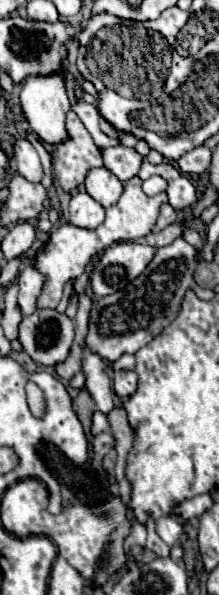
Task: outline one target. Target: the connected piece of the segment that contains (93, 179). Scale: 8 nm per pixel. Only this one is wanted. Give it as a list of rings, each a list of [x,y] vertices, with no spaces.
[[[93,167],[85,177],[87,193],[103,207],[111,207],[123,193],[121,181],[107,167]]]

